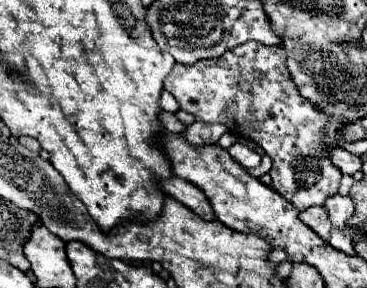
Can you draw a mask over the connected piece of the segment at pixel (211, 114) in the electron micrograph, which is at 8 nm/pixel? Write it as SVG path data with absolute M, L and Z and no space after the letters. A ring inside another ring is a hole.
M245 42L217 60L195 62L195 66L175 64L165 78L165 90L175 96L181 110L191 112L201 122L221 122L231 134L241 134L263 146L271 156L271 188L289 200L297 210L323 206L325 198L339 190L341 172L329 160L329 146L341 134L343 124L315 110L303 100L287 74L285 50ZM303 120L319 120L319 126L303 126Z

